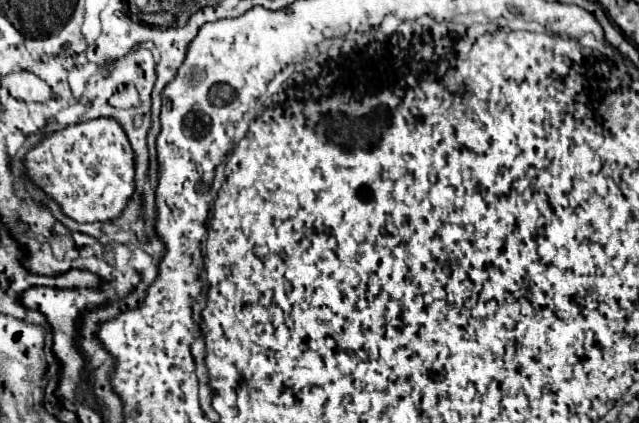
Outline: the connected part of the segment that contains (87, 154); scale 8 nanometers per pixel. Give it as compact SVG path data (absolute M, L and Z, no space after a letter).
M97 118L47 134L25 156L29 178L77 222L107 222L123 214L135 192L135 154L113 118Z

